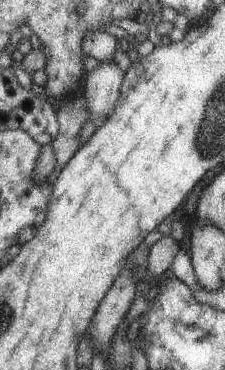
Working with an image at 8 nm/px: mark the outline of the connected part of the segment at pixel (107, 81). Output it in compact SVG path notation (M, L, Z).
M114 61L99 63L87 72L82 98L88 110L88 120L100 125L108 118L118 99L124 72Z

